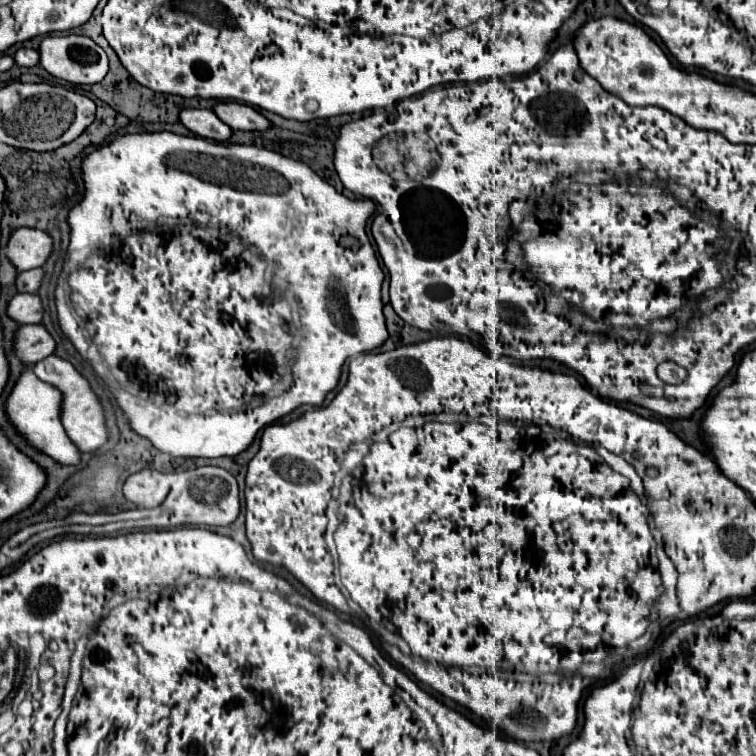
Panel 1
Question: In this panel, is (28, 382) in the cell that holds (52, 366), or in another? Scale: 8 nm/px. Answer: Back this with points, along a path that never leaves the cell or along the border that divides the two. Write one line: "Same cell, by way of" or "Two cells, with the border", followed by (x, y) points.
Two cells, with the border (33, 368), (35, 375), (39, 379), (54, 385), (59, 391), (63, 392), (63, 427), (71, 441), (77, 446)

